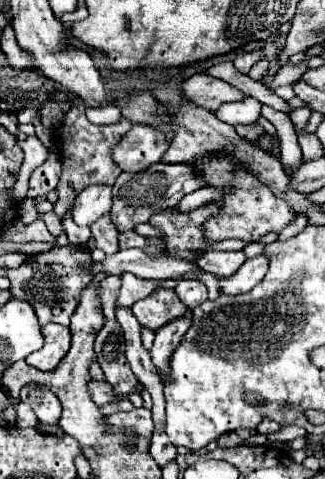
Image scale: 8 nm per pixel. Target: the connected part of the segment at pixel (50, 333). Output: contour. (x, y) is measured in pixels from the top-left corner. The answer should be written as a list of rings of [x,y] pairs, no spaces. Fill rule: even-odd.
[[[49,324],[41,332],[45,344],[41,350],[27,356],[27,364],[35,366],[37,370],[53,370],[61,362],[61,358],[65,358],[65,354],[69,352],[71,334],[69,328],[61,324]]]

